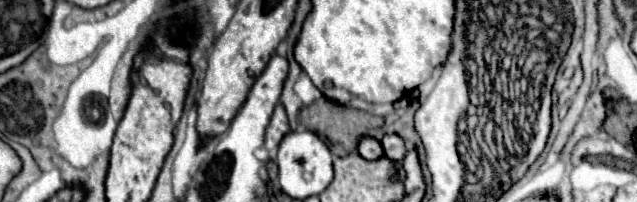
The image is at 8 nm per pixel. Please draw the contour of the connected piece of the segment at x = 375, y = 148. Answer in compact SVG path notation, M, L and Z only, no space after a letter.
M364 136L358 142L358 154L366 160L378 160L378 158L384 156L384 150L382 150L380 140L376 140L372 136Z

